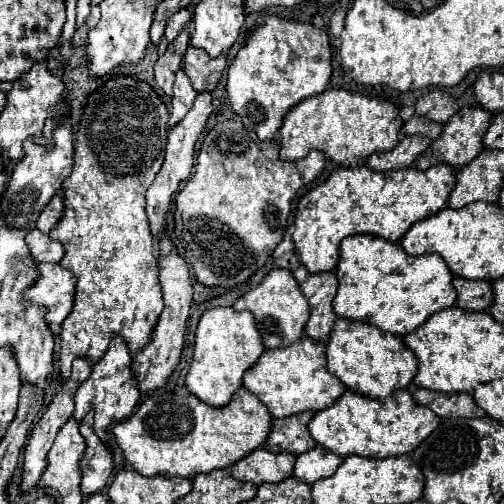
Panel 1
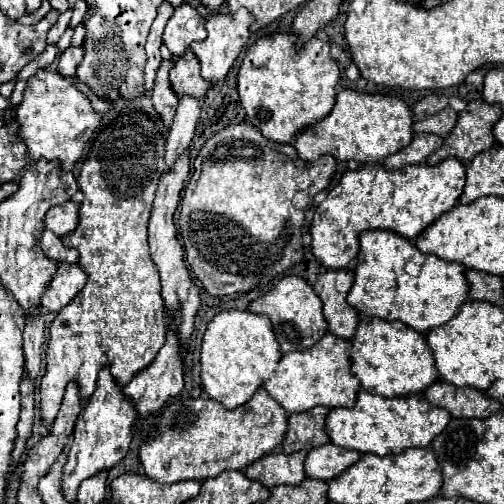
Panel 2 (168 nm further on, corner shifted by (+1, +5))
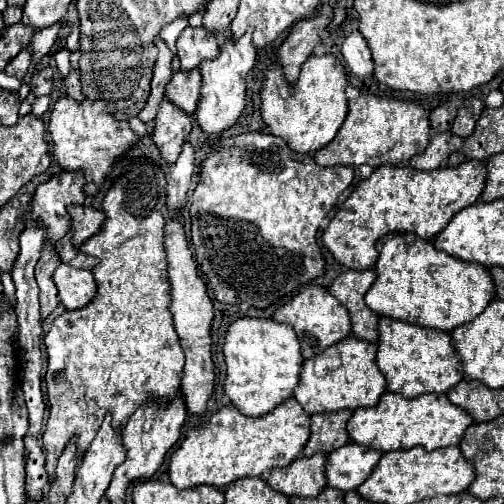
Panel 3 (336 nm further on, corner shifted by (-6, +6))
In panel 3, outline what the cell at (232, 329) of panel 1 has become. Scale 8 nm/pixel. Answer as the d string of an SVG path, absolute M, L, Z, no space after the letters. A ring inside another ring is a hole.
M239 318L227 330L223 354L227 364L223 390L243 414L265 416L293 398L293 392L299 386L303 356L297 334L289 324L267 318Z

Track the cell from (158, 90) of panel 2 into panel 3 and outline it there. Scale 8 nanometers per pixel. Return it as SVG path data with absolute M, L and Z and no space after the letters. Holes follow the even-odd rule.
M163 100L159 108L159 116L155 118L155 130L153 130L153 142L157 144L163 162L167 166L173 166L181 154L181 146L187 140L191 132L191 118L185 112L179 112L173 104L167 104Z

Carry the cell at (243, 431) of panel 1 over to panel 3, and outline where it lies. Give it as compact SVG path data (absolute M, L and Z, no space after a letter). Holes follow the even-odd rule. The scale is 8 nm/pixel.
M293 398L263 418L251 418L241 414L235 406L223 406L205 426L189 430L183 444L171 454L171 484L179 490L201 484L225 488L241 478L263 476L273 468L287 468L301 456L311 434L309 426L309 414L305 414L301 404Z

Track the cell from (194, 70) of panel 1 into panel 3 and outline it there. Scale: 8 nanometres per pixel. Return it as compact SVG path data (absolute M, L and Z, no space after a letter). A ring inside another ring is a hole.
M195 68L195 72L191 72L191 74L175 72L171 82L167 84L165 96L179 110L183 110L191 116L191 108L195 108L195 100L199 100L199 88L201 88L199 68Z

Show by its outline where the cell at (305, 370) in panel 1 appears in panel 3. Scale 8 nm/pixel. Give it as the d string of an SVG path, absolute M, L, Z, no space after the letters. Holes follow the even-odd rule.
M349 336L325 352L305 360L301 370L301 382L295 390L295 400L307 414L357 410L375 406L385 394L387 382L377 366L377 344Z

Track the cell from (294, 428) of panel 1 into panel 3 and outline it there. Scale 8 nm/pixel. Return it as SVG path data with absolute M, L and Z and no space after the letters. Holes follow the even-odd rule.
M339 410L339 412L325 412L325 414L313 414L311 416L311 438L307 442L307 448L303 450L303 456L313 456L317 452L333 452L345 444L351 442L345 424L353 416L351 410Z

